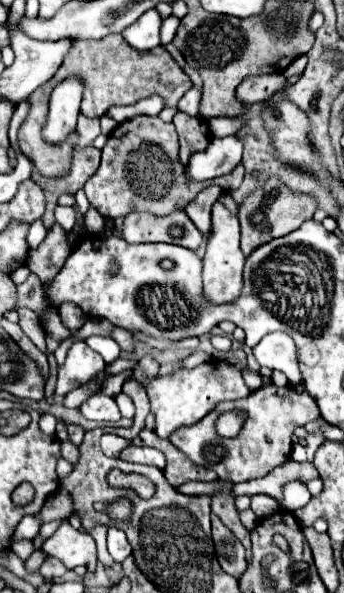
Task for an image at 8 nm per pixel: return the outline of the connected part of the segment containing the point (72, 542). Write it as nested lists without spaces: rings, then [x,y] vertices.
[[[63,522],[59,530],[45,542],[43,552],[59,558],[67,568],[85,566],[89,572],[95,572],[97,566],[95,540],[89,534],[73,530],[69,522]]]

